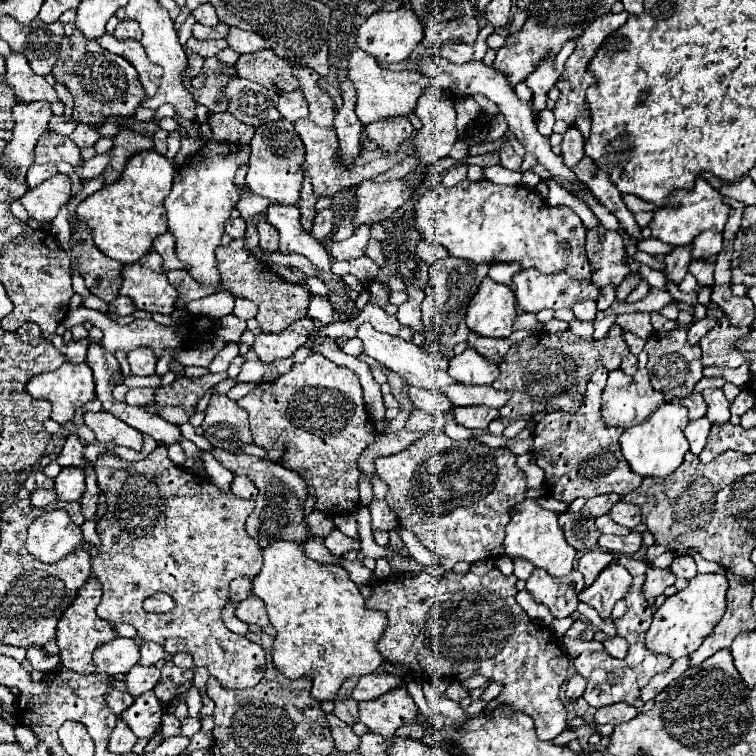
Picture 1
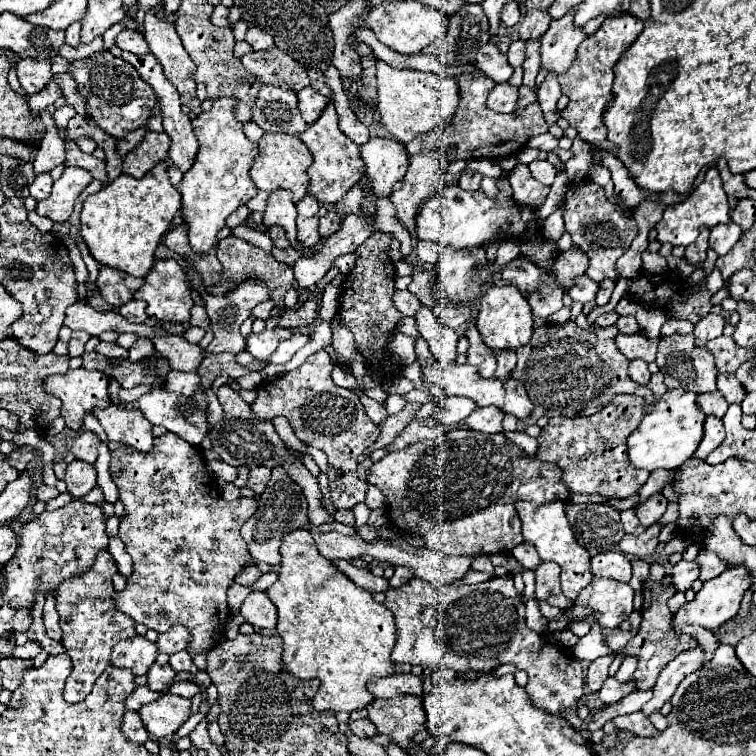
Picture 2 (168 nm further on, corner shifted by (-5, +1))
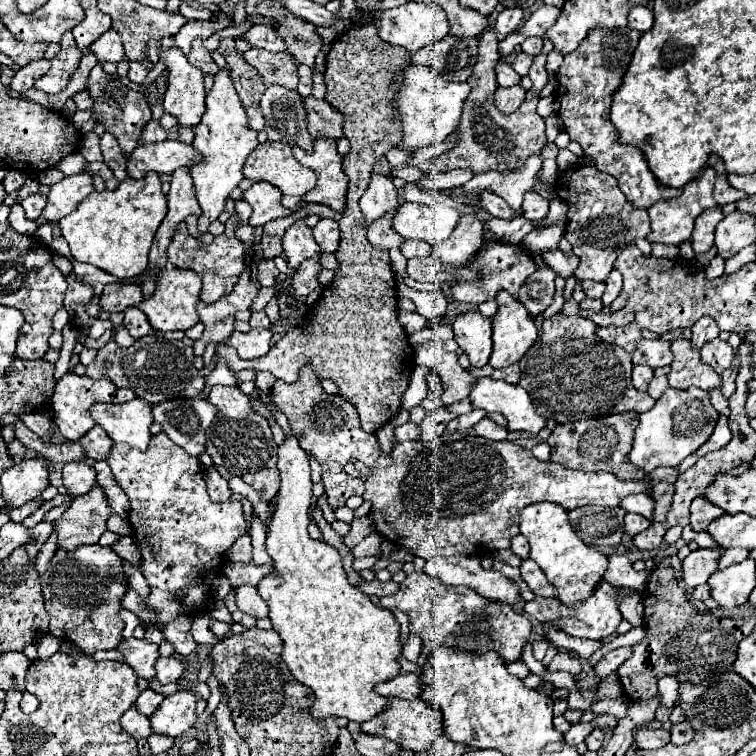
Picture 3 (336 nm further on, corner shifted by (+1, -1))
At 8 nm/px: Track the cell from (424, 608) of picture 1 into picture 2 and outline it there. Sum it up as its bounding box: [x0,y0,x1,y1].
[384,576,584,714]

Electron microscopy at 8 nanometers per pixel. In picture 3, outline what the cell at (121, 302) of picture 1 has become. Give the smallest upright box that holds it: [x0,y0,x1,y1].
[124,306,152,338]

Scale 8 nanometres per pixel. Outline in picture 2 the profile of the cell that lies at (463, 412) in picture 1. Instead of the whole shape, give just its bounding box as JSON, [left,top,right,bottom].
[466,406,504,434]

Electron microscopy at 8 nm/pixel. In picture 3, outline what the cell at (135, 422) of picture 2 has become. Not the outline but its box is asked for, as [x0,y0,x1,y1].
[90,398,152,450]

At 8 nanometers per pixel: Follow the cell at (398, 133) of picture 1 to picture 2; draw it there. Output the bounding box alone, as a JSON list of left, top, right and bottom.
[360,138,408,196]

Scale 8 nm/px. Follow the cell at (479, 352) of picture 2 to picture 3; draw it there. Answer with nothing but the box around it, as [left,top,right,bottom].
[452,310,492,368]

